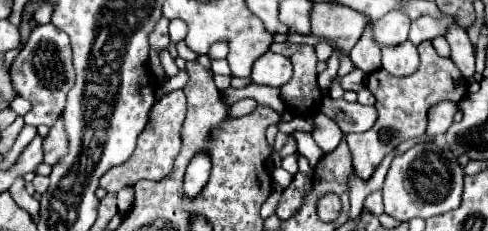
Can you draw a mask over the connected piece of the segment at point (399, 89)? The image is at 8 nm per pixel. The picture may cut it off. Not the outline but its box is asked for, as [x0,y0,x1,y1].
[345,43,467,179]

